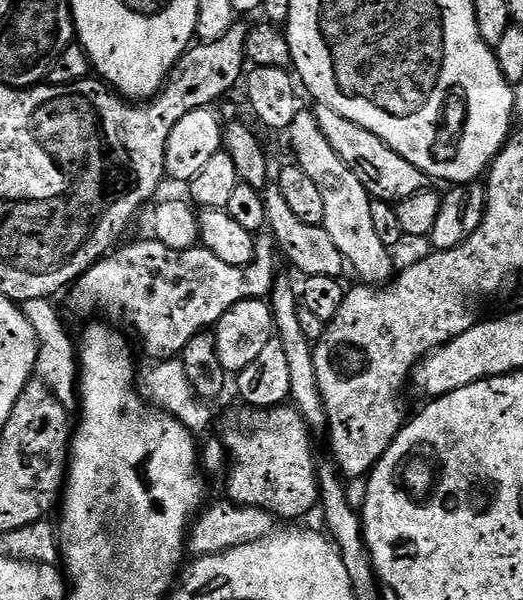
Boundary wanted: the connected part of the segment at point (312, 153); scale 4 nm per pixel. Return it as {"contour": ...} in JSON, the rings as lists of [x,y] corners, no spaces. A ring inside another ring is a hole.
{"contour":[[[300,109],[298,116],[294,116],[294,124],[290,124],[290,128],[286,131],[286,138],[292,141],[292,154],[296,157],[293,158],[295,165],[300,166],[302,172],[306,172],[306,176],[310,176],[310,180],[314,180],[314,184],[318,184],[318,188],[322,192],[322,200],[326,207],[323,227],[326,232],[330,232],[330,240],[334,240],[334,248],[338,248],[338,252],[344,257],[350,270],[360,277],[357,279],[361,283],[387,283],[394,274],[392,258],[388,255],[391,253],[389,247],[382,244],[382,239],[378,237],[378,232],[374,229],[374,219],[370,217],[370,204],[373,197],[362,184],[362,180],[358,180],[358,176],[354,176],[354,172],[350,172],[350,168],[346,168],[346,164],[342,164],[338,152],[334,152],[334,148],[330,148],[315,113],[311,109]]]}

